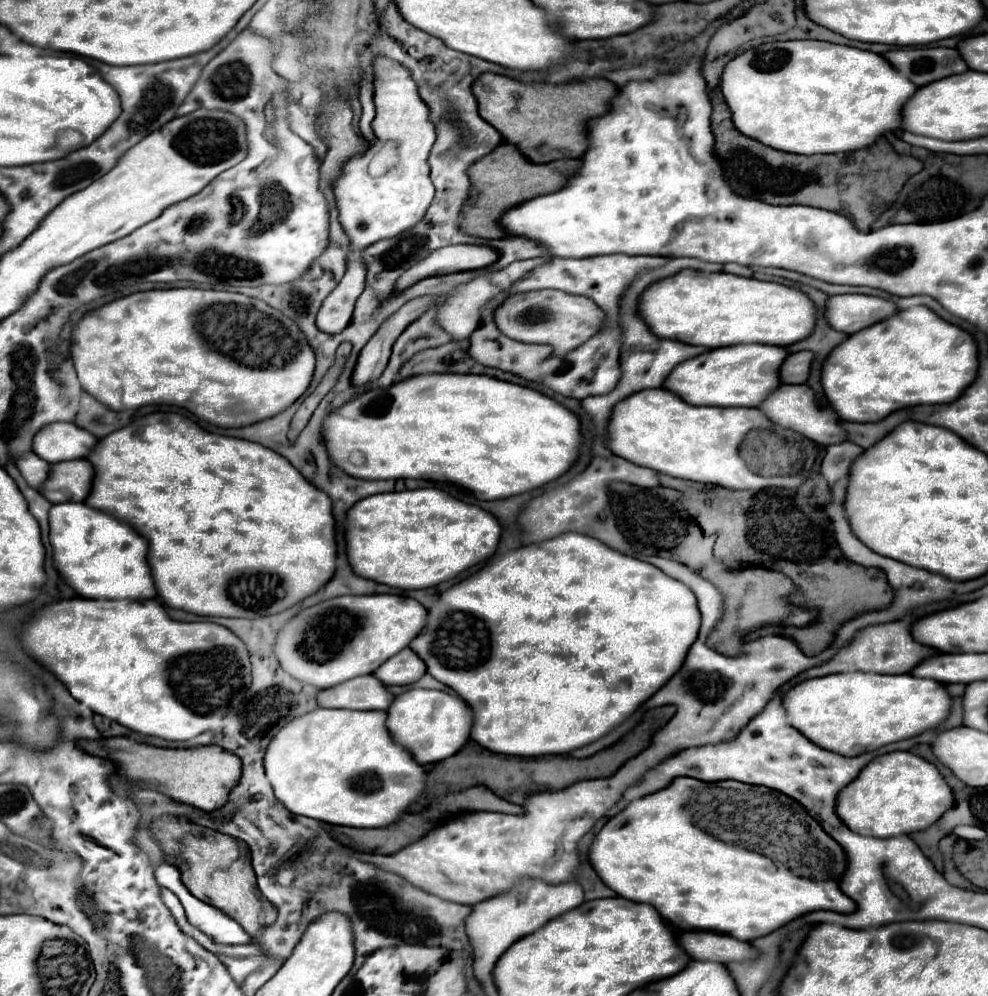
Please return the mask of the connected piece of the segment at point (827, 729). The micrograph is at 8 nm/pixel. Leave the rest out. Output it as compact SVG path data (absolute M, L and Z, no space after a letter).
M845 672L845 674L829 674L823 678L807 678L783 694L783 710L787 714L787 722L801 730L805 738L823 750L841 754L841 756L859 756L863 752L877 750L879 746L899 742L911 736L917 736L929 728L935 728L949 716L951 696L945 686L939 682L929 682L925 678L913 678L911 674L899 676L883 676L871 672Z

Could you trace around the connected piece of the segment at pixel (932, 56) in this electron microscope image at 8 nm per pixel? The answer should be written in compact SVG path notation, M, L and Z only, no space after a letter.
M907 48L907 50L889 50L881 54L897 72L909 78L915 86L925 86L929 82L961 74L967 70L967 64L953 48Z

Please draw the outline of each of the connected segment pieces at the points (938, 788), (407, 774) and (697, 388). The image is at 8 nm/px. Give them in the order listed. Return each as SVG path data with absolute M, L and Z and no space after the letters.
M889 752L877 756L859 772L859 778L849 782L837 794L835 800L835 812L849 830L877 838L925 830L951 806L951 788L939 770L911 752Z
M317 708L311 714L293 718L271 740L263 758L267 780L273 786L273 794L283 806L307 818L315 818L337 826L377 828L393 824L411 802L423 792L423 768L401 750L393 746L389 732L385 730L385 712L369 710L325 710Z
M723 346L719 350L707 350L701 356L677 364L663 386L689 404L755 408L765 400L769 390L781 386L777 370L785 354L789 352L779 346Z

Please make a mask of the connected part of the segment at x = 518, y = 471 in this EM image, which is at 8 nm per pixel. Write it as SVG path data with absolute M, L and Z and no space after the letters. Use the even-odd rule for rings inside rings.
M417 374L411 378L405 378L401 382L393 382L387 388L375 388L375 390L367 390L363 394L359 394L357 398L349 400L347 404L343 404L341 408L337 408L335 412L331 412L323 424L321 424L321 434L327 446L327 454L329 458L335 462L337 468L345 470L345 474L351 474L353 478L361 478L361 480L397 480L397 478L415 478L415 480L431 480L431 482L449 482L455 486L461 486L465 490L469 490L477 500L499 500L499 498L509 498L515 494L523 494L525 490L533 490L539 488L555 478L559 478L561 474L565 474L571 464L577 460L579 454L579 444L581 444L581 426L579 426L579 418L569 412L565 406L561 406L559 402L555 402L549 396L543 396L537 390L525 388L525 386L517 386L511 382L503 382L485 374ZM353 452L363 452L365 454L365 464L357 466L349 460L349 454Z

